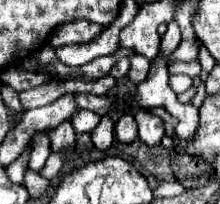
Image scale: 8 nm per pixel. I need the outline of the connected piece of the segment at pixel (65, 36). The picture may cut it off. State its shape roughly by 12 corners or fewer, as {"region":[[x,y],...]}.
{"region":[[88,21],[60,25],[52,35],[52,45],[88,43],[100,25]]}

